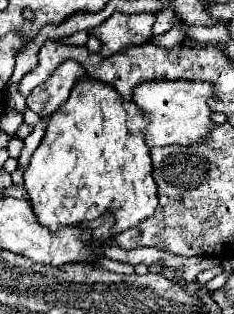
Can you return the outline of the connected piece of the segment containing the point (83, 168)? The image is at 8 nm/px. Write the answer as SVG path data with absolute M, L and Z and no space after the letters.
M83 76L67 102L49 116L45 136L23 174L37 220L55 232L61 226L95 220L109 210L115 214L111 234L119 234L151 216L157 208L157 184L143 134L147 124L147 114L123 100L113 86Z

